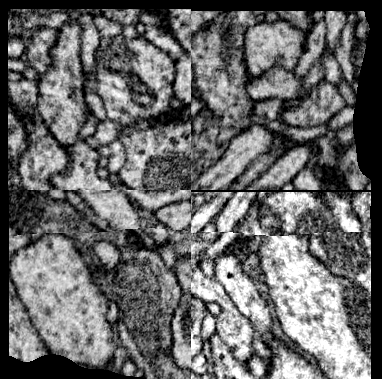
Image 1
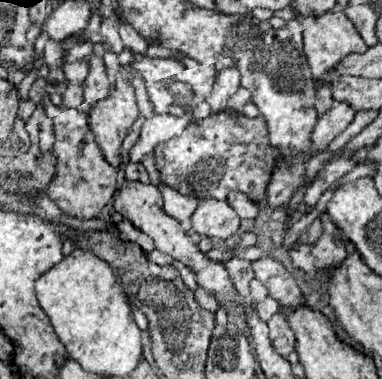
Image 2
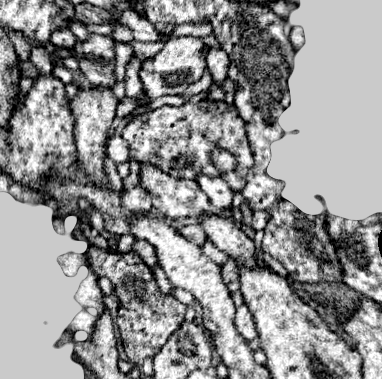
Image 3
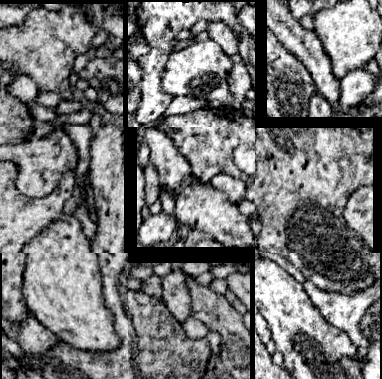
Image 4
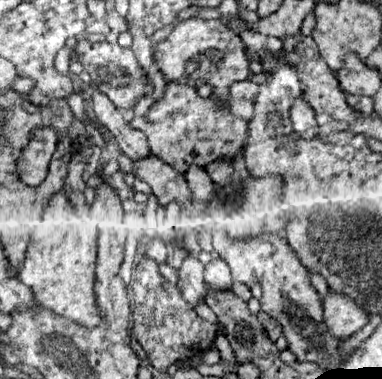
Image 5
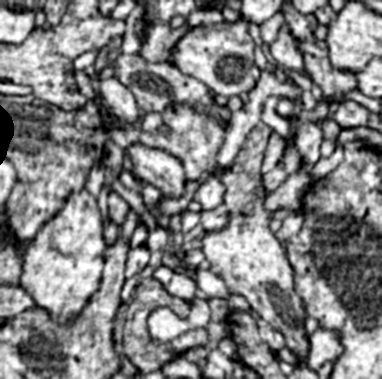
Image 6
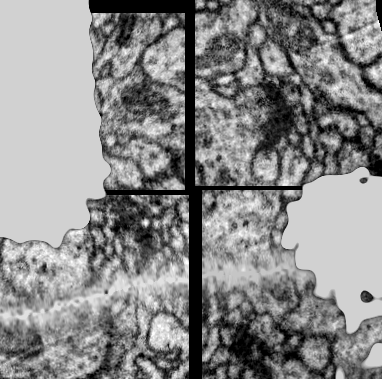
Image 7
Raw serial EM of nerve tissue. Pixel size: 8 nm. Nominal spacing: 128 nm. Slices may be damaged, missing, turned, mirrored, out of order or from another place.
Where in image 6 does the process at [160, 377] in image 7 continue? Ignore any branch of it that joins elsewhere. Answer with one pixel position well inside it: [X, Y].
[178, 368]

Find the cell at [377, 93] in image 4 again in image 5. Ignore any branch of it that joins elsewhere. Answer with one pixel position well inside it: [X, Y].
[363, 105]

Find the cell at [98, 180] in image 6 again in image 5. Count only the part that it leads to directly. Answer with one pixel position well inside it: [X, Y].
[78, 200]

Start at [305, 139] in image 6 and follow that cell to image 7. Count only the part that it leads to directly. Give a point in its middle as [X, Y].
[294, 165]

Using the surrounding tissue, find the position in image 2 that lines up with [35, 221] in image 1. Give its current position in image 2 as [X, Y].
[86, 250]

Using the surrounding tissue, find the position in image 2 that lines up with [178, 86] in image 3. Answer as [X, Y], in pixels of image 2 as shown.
[201, 95]

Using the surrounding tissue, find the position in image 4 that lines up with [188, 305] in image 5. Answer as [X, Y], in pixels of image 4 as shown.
[185, 330]

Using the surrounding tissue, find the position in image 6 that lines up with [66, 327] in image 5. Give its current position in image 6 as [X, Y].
[59, 343]

